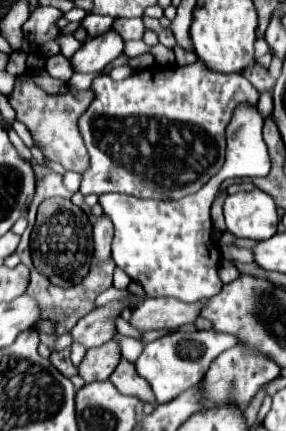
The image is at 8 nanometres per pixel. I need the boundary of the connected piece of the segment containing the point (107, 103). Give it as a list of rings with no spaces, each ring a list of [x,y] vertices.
[[[199,60],[189,66],[153,64],[121,82],[103,74],[95,78],[91,90],[95,92],[95,100],[79,118],[79,130],[89,150],[91,166],[83,174],[79,192],[83,196],[123,192],[155,200],[181,200],[205,186],[225,162],[225,128],[235,106],[241,102],[257,104],[259,98],[259,92],[241,74],[219,74]]]

